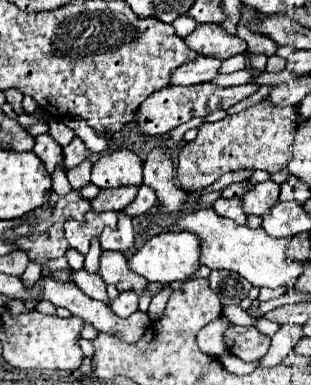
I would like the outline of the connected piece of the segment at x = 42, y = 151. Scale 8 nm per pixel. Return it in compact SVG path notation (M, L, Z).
M37 135L35 137L35 147L33 153L43 159L43 163L47 163L47 169L53 173L53 169L57 165L63 163L63 153L61 153L61 145L57 141L53 141L51 135Z

